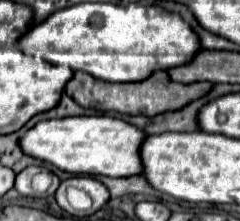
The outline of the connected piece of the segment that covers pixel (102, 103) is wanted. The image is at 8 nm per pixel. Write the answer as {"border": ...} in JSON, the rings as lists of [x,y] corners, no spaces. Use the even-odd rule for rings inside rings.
{"border":[[[75,72],[73,78],[67,82],[67,94],[83,108],[95,108],[101,112],[119,112],[119,114],[141,114],[141,116],[155,116],[167,110],[177,110],[191,100],[207,94],[213,84],[209,82],[193,82],[193,84],[179,84],[169,80],[165,72],[153,72],[149,78],[141,82],[127,82],[127,84],[111,84],[103,80],[95,80],[85,72]]]}

